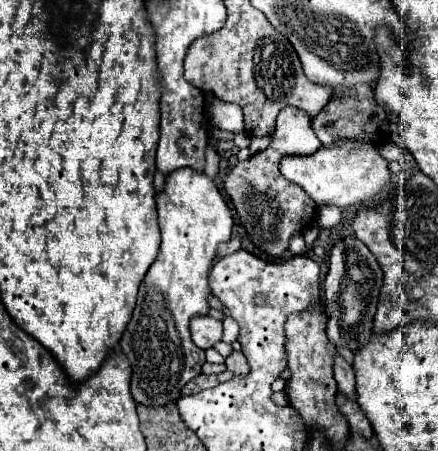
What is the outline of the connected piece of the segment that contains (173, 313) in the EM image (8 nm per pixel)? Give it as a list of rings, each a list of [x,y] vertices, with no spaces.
[[[178,169],[170,173],[170,177],[166,177],[164,189],[156,195],[156,207],[158,207],[158,221],[160,221],[160,231],[162,231],[160,253],[156,261],[150,265],[140,285],[138,303],[120,339],[120,347],[132,363],[132,383],[130,383],[132,397],[136,403],[142,403],[142,405],[166,405],[168,401],[180,395],[180,389],[190,379],[200,375],[200,369],[206,357],[204,357],[204,351],[198,349],[194,341],[190,339],[188,325],[192,317],[206,315],[210,309],[208,273],[216,257],[218,245],[230,239],[232,227],[234,227],[232,211],[228,203],[224,201],[222,193],[218,191],[216,183],[206,173],[194,173],[194,169]]]

